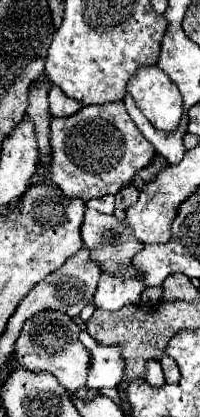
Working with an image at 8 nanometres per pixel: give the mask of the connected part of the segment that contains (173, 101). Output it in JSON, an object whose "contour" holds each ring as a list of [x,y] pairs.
{"contour":[[[156,65],[138,67],[136,75],[126,85],[126,93],[156,129],[174,131],[178,127],[182,115],[180,91]]]}

